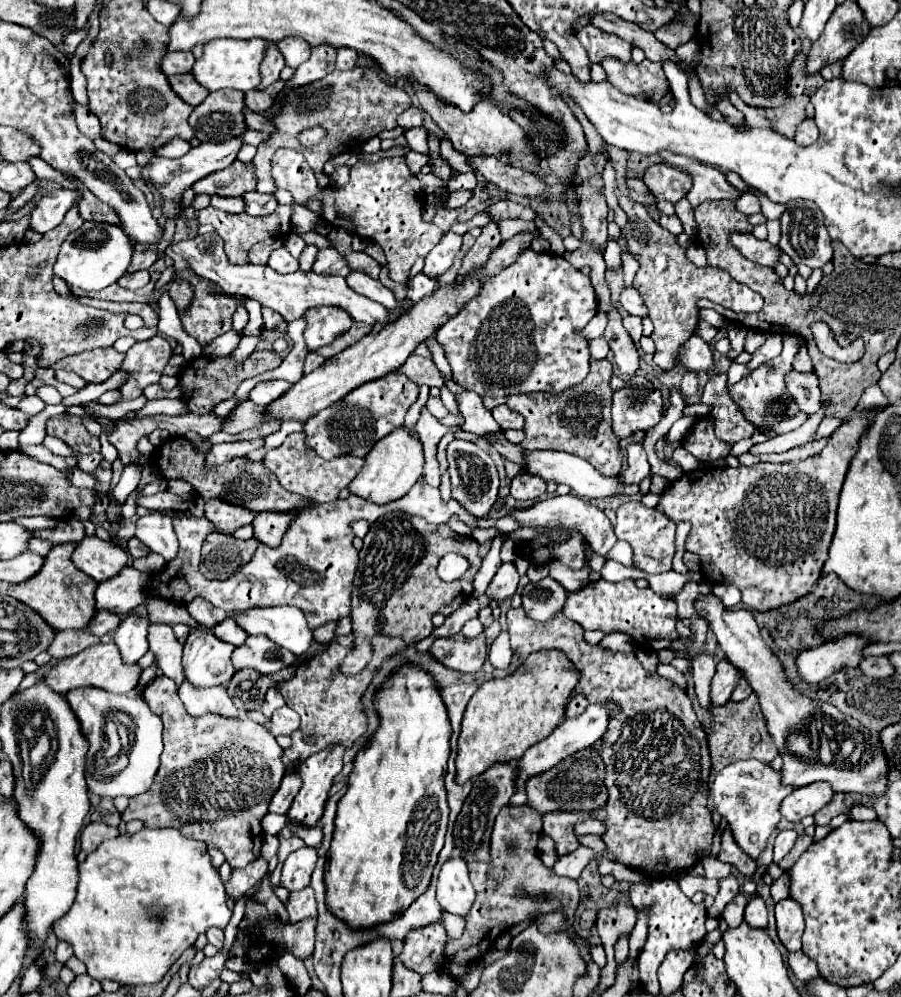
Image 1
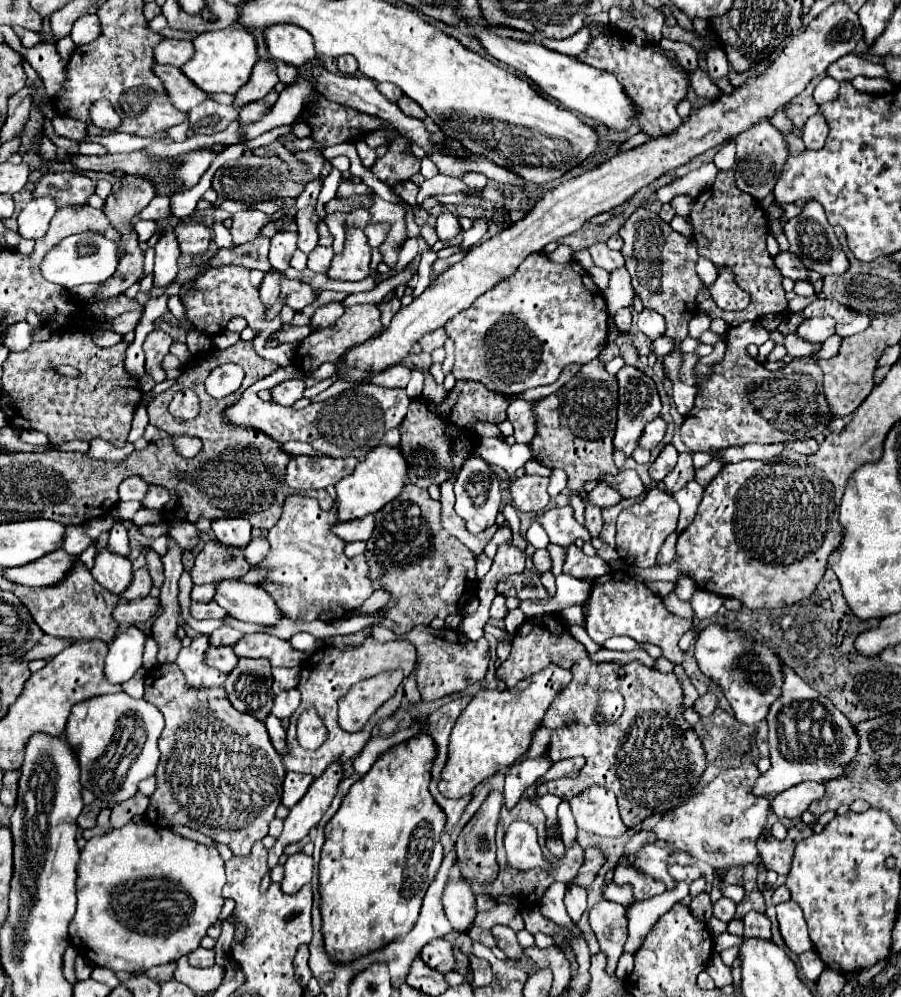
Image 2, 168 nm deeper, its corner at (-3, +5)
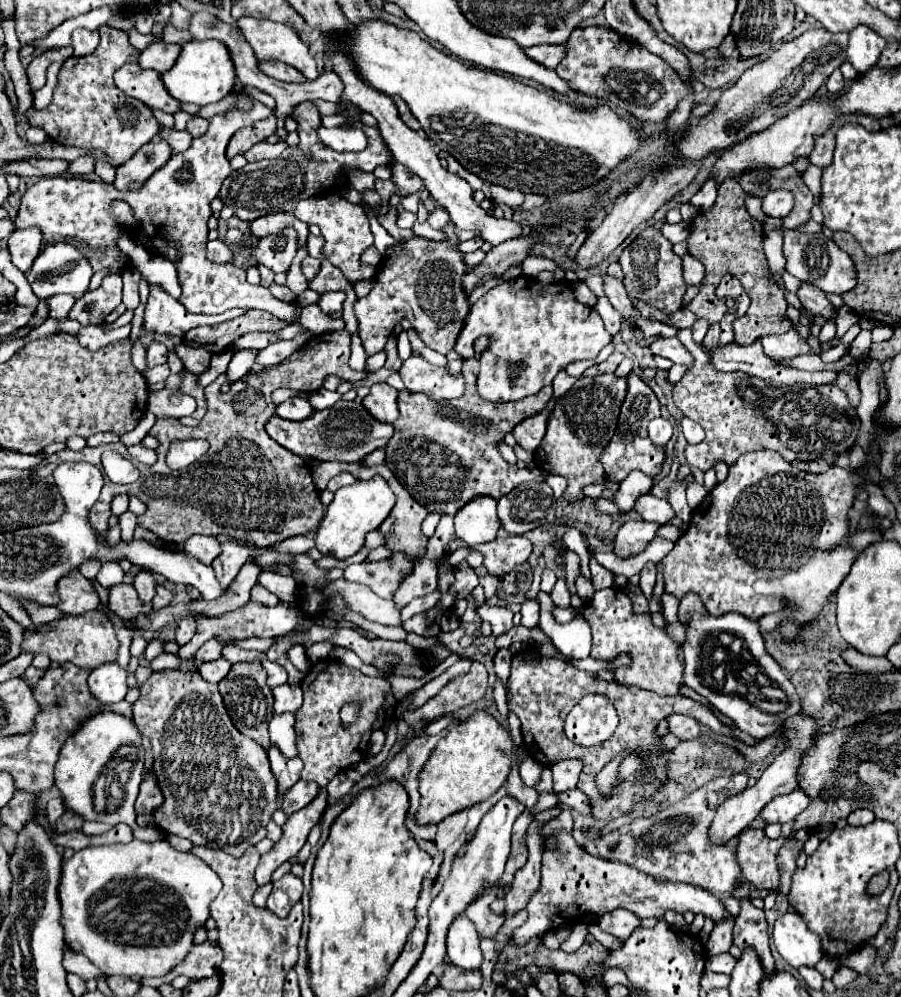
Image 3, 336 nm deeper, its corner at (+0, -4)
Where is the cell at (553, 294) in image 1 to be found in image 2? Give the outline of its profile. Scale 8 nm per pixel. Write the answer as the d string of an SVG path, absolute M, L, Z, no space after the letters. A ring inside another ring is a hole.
M543 252L529 254L515 274L499 282L493 290L477 298L477 302L447 322L445 332L455 342L453 376L457 380L481 382L489 390L505 396L553 384L565 366L587 364L601 354L609 334L607 318L609 314L603 292L593 284L589 274L583 272L579 262L571 260L555 264Z

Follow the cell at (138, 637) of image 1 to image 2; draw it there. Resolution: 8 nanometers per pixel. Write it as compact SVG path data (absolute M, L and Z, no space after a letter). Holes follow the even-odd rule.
M127 626L113 638L105 658L105 674L109 682L123 684L135 674L137 668L141 668L145 638L147 634L137 626Z

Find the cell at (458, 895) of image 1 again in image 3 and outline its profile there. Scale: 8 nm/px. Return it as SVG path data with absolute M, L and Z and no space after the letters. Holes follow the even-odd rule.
M460 915L448 931L448 961L460 971L480 971L482 965L480 937L474 923Z

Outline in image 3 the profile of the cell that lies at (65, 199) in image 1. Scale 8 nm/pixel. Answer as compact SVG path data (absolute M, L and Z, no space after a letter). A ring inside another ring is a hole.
M30 227L30 229L16 229L10 237L8 237L8 251L12 257L12 263L20 269L20 271L28 271L30 265L34 263L34 259L38 257L40 249L42 249L42 233L38 231L38 227Z

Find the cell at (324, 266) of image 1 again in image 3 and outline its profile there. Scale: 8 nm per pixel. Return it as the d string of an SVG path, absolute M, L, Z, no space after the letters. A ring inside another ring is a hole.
M306 257L304 261L302 261L302 273L304 273L304 277L308 279L308 281L312 281L316 275L318 275L318 271L320 271L320 259L314 259L314 257Z

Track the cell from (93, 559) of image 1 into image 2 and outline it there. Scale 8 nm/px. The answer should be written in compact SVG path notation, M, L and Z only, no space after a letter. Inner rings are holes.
M103 548L95 556L95 564L91 568L93 578L113 594L121 594L131 582L131 562L127 556L115 554L109 548Z

